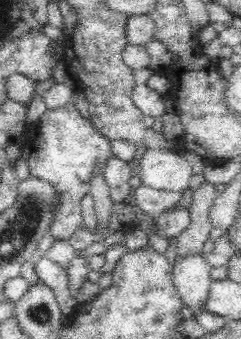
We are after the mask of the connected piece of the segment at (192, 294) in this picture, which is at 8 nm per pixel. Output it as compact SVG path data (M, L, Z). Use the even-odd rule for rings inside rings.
M202 253L178 256L172 264L170 274L178 295L183 305L190 307L195 314L202 312L204 307L213 280L212 269Z

